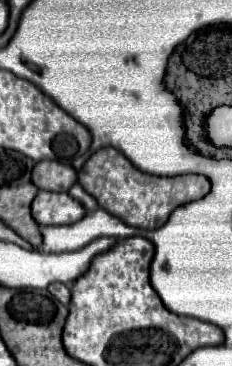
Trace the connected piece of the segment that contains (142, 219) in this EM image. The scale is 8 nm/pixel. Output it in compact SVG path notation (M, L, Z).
M114 148L96 150L78 172L78 182L92 198L96 198L100 208L120 218L128 226L144 230L156 230L164 226L172 210L176 210L186 202L198 200L210 192L210 180L206 176L184 174L184 176L162 178L162 176L144 174L136 170L130 164L130 160Z

